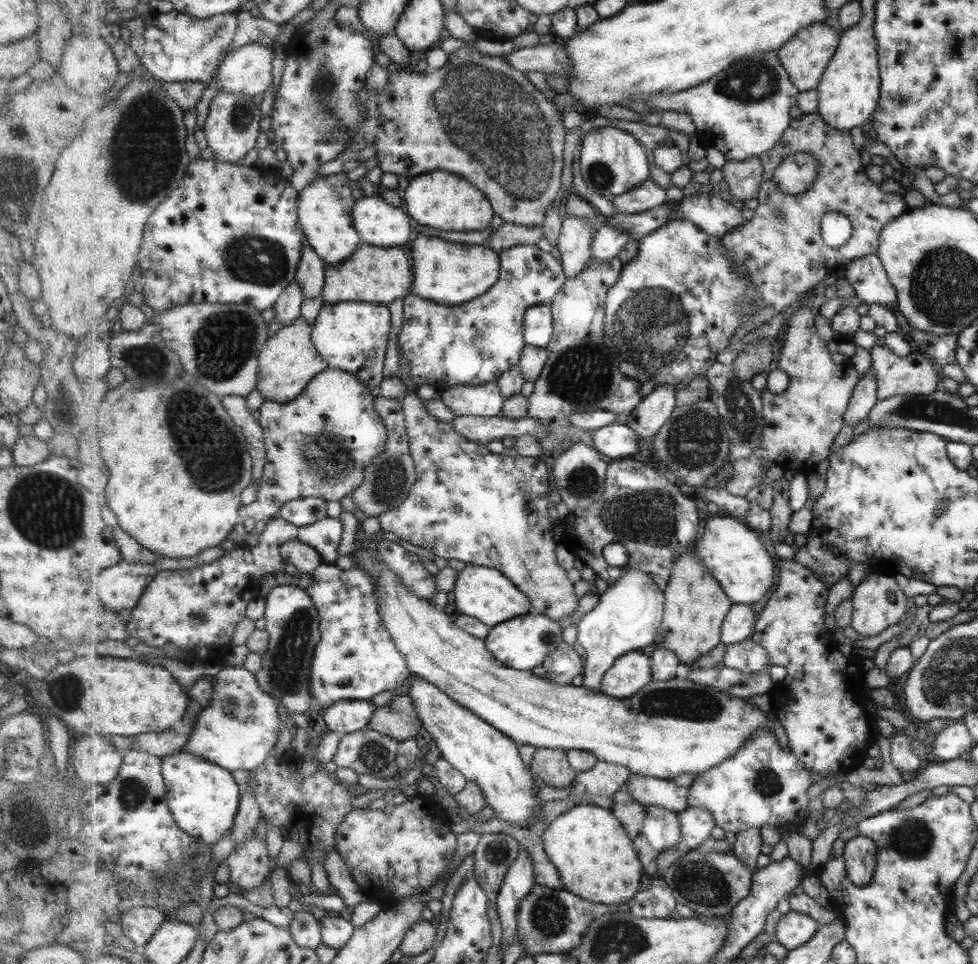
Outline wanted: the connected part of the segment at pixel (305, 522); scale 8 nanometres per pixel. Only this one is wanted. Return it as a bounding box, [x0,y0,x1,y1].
[279,497,329,526]

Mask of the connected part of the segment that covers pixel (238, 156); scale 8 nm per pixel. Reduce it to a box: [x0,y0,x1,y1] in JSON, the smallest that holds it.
[204,90,264,164]

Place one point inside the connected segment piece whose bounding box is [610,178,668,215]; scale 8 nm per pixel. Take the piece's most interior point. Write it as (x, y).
(648, 195)

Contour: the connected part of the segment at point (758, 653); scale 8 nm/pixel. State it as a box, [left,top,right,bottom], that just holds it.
[724,638,771,676]

